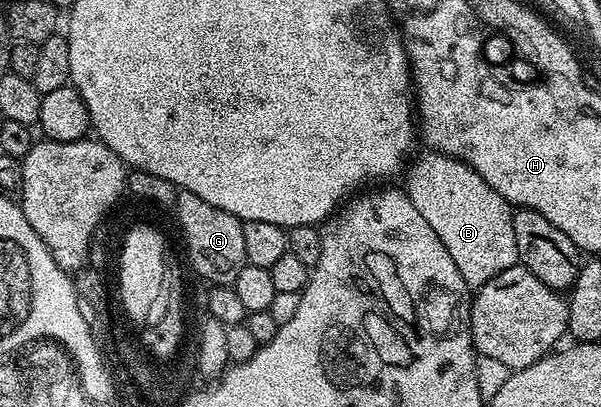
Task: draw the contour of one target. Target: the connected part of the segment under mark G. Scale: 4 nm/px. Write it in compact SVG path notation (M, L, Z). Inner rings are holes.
M186 189L178 192L175 212L194 271L203 280L209 281L210 286L232 285L239 271L247 264L243 251L243 223L235 215L219 207L211 207L207 199L199 199L199 195L191 195L191 191Z

